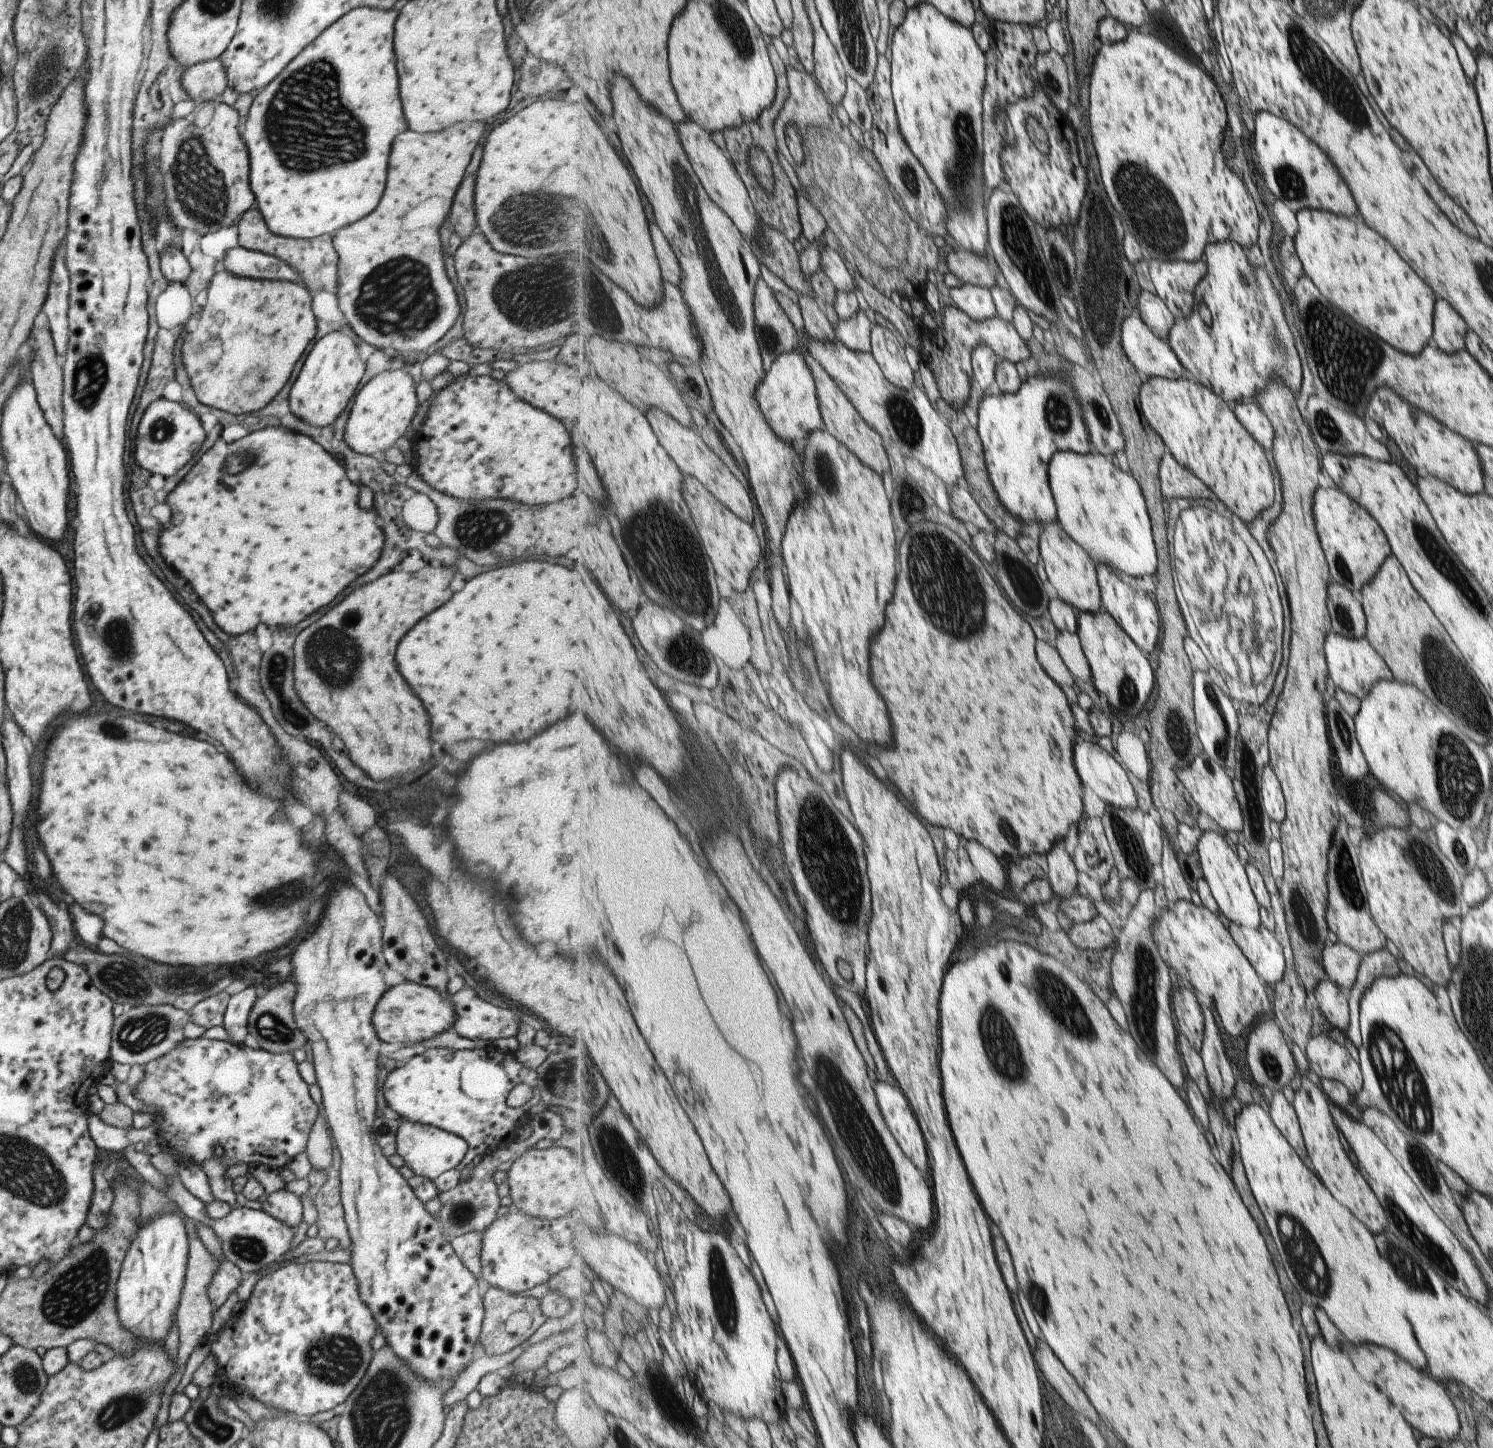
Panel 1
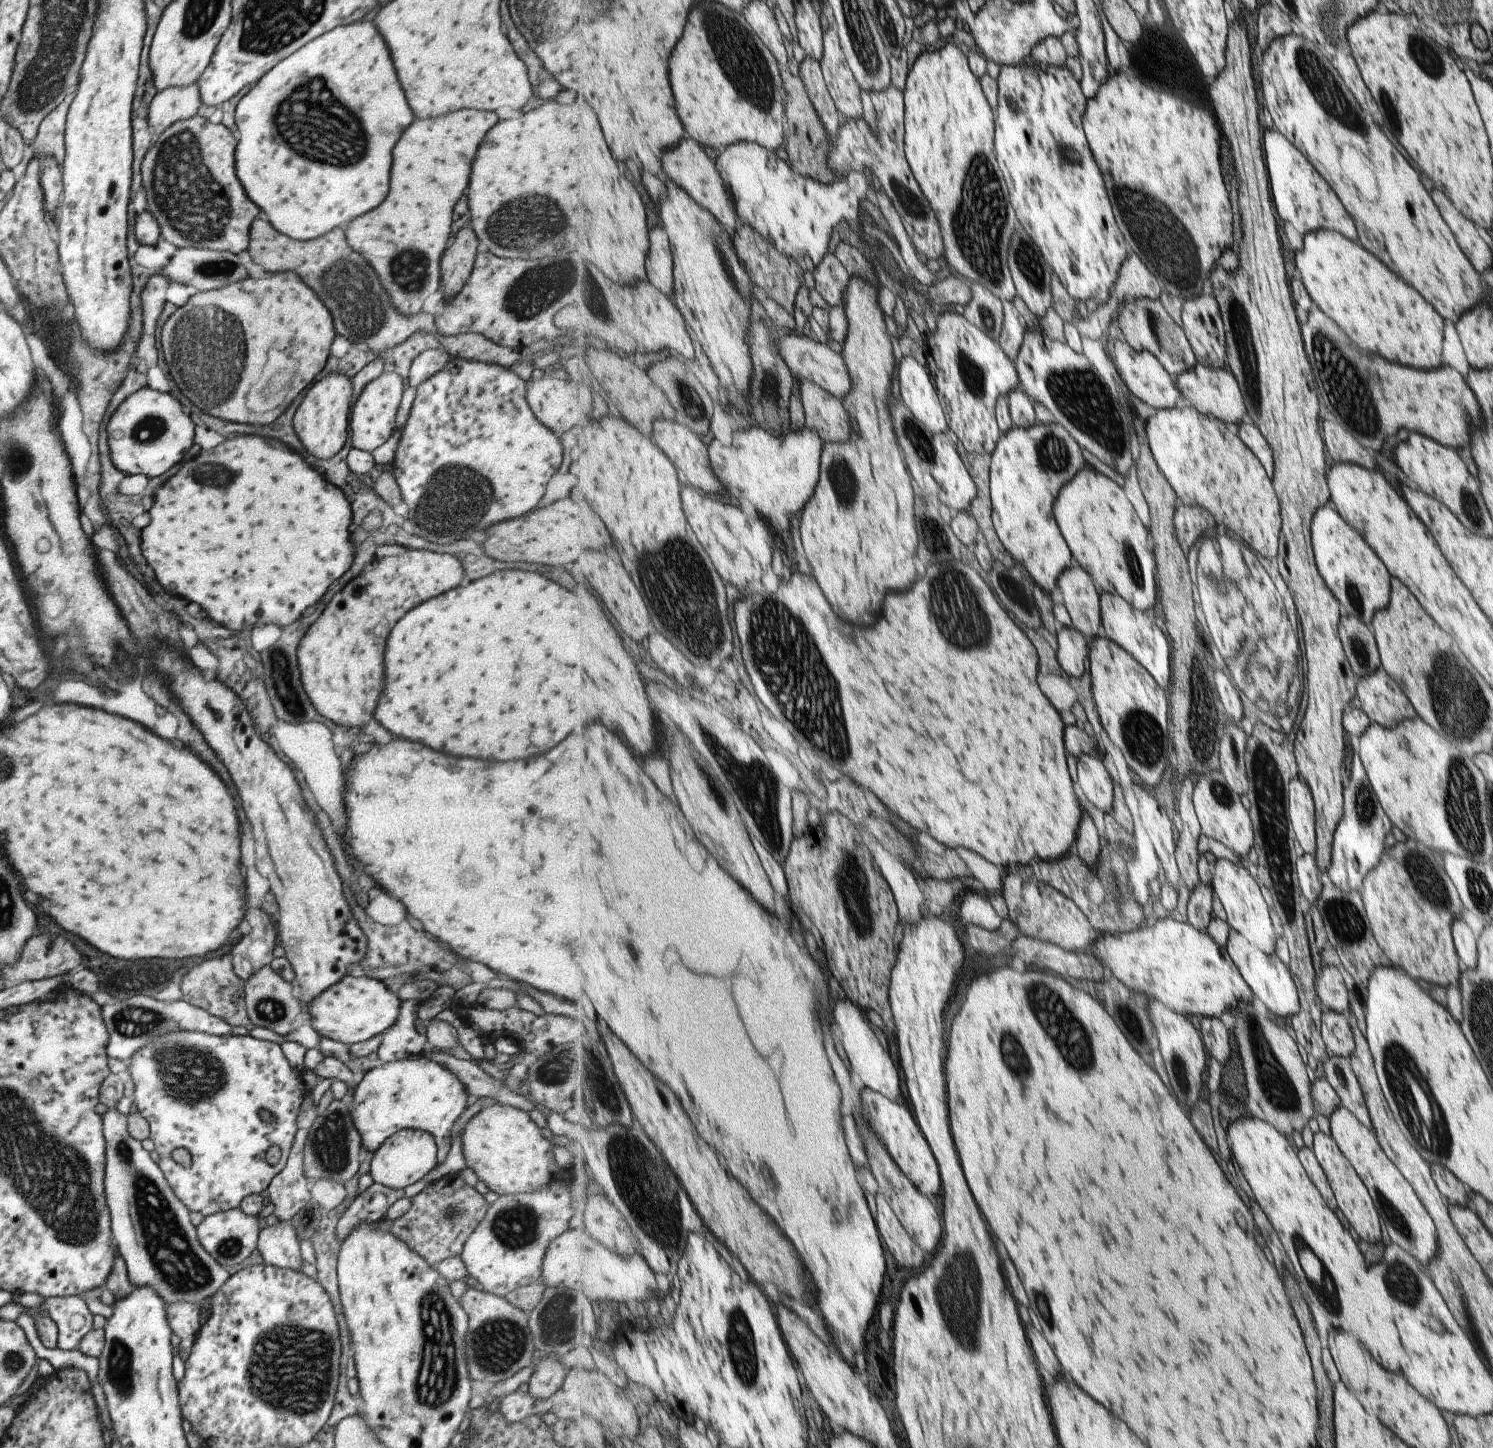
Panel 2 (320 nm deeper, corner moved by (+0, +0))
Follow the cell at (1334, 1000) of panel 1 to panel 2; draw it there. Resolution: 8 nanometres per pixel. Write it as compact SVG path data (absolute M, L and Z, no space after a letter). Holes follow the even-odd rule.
M1333 1010L1321 1014L1320 1036L1327 1055L1348 1058L1353 1053L1354 1041L1346 1015Z

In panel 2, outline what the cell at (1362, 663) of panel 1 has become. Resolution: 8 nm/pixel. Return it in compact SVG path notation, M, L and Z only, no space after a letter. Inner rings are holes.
M1381 667L1373 674L1361 676L1355 696L1368 721L1393 728L1401 720L1416 718L1416 713L1401 688L1389 678Z

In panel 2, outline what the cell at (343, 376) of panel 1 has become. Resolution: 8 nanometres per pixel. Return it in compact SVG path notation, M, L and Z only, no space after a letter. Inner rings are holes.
M341 372L327 375L305 390L293 418L292 427L308 459L327 460L338 453L347 438L347 423L353 396L350 380Z

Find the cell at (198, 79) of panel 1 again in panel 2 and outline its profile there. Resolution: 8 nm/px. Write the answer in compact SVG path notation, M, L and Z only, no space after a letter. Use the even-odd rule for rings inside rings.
M196 84L157 91L149 103L146 119L152 134L157 136L175 121L196 114L201 104Z

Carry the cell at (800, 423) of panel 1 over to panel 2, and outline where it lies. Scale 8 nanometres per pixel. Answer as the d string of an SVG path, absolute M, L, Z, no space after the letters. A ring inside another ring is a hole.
M751 425L749 430L735 432L731 447L724 446L713 439L708 448L713 470L725 482L723 486L729 490L731 497L738 501L742 496L743 500L749 501L759 516L766 517L774 528L789 531L790 528L793 528L791 516L802 513L805 504L808 504L809 500L815 496L815 488L819 484L824 444L819 432L815 432L815 428L809 428L809 426L799 428L799 432L789 430L789 434L776 437L775 434L769 433L759 426Z

